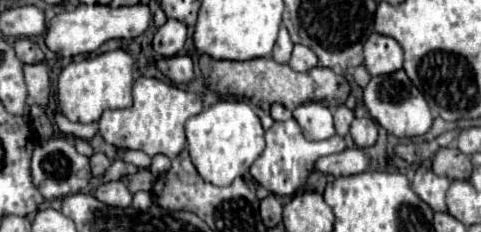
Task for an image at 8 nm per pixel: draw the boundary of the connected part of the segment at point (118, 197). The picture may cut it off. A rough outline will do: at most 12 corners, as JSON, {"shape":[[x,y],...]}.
{"shape":[[123,181],[99,185],[95,197],[111,207],[129,207],[133,195]]}

